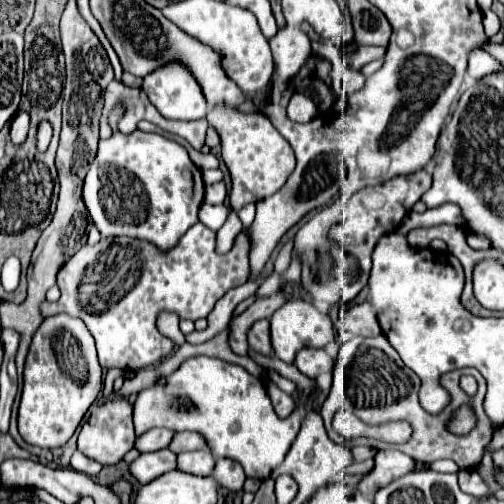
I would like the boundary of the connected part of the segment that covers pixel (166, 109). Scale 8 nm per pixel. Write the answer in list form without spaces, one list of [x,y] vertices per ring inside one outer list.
[[[168,62],[160,68],[156,68],[154,72],[150,72],[148,76],[144,76],[144,84],[142,90],[148,94],[150,102],[156,106],[156,110],[170,120],[200,120],[206,116],[208,104],[206,98],[202,94],[202,88],[198,84],[198,80],[194,78],[194,74],[188,70],[186,64],[182,62]]]

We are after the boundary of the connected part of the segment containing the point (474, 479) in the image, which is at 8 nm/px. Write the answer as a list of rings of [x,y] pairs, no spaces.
[[[462,468],[458,470],[458,482],[460,482],[460,488],[475,497],[481,497],[490,493],[486,482],[482,480],[482,476],[478,474],[476,468]]]

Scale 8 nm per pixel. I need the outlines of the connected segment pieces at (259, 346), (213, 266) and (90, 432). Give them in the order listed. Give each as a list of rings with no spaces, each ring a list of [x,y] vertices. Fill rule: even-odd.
[[[256,320],[248,330],[248,344],[264,356],[272,356],[272,344],[268,338],[268,320]]]
[[[194,224],[188,232],[178,240],[178,244],[170,250],[158,250],[152,242],[140,238],[102,238],[98,244],[84,244],[58,272],[56,284],[60,288],[60,298],[56,302],[42,302],[40,314],[52,316],[66,312],[70,316],[78,316],[84,320],[88,330],[96,340],[98,360],[102,368],[120,368],[120,370],[140,370],[144,366],[156,366],[172,352],[172,340],[164,338],[156,330],[158,312],[170,311],[178,314],[180,319],[198,320],[206,318],[214,304],[234,286],[248,282],[250,278],[250,238],[248,230],[242,230],[230,252],[216,252],[216,234],[208,230],[204,224]]]
[[[108,400],[102,406],[98,406],[90,420],[82,426],[80,434],[78,434],[78,450],[84,452],[88,458],[108,466],[108,464],[116,464],[122,460],[122,456],[132,450],[132,438],[134,438],[134,430],[132,430],[132,404],[126,400]]]

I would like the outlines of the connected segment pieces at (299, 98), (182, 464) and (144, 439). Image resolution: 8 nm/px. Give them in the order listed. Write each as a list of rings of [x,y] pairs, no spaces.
[[[296,92],[290,98],[290,104],[286,106],[286,116],[292,122],[300,122],[300,124],[310,122],[316,116],[316,104],[310,98],[306,98],[306,96],[302,96],[302,94]]]
[[[196,450],[196,452],[184,452],[176,460],[176,470],[194,474],[194,476],[210,476],[214,466],[212,454],[208,450]]]
[[[152,428],[140,436],[136,436],[134,440],[134,448],[144,454],[144,452],[154,452],[154,450],[162,450],[168,446],[168,438],[172,436],[172,430],[164,430],[164,428]]]

